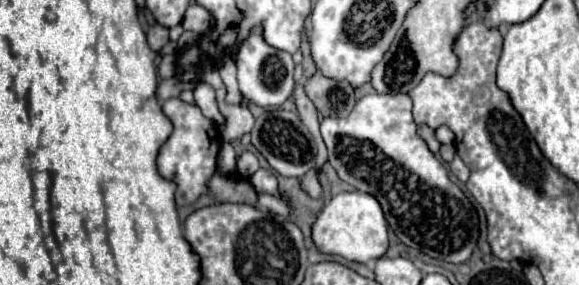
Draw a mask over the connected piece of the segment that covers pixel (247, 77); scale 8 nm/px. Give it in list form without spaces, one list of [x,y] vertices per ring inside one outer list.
[[[254,26],[242,46],[234,56],[238,68],[238,84],[240,92],[246,100],[266,108],[266,106],[280,106],[292,94],[292,56],[284,50],[270,46],[262,38],[262,26]]]

